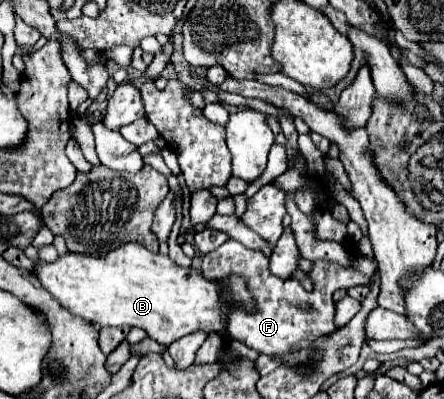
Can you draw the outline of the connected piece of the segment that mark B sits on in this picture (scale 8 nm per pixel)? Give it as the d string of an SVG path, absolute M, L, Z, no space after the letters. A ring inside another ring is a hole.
M126 243L104 255L82 255L68 251L54 263L36 259L32 273L42 287L48 289L52 297L72 315L100 327L140 327L150 339L164 345L170 345L198 329L208 333L222 331L222 317L228 305L252 307L252 297L248 295L242 279L228 281L232 295L224 303L220 299L220 285L206 281L194 269L174 265L170 257L150 253L140 243Z

